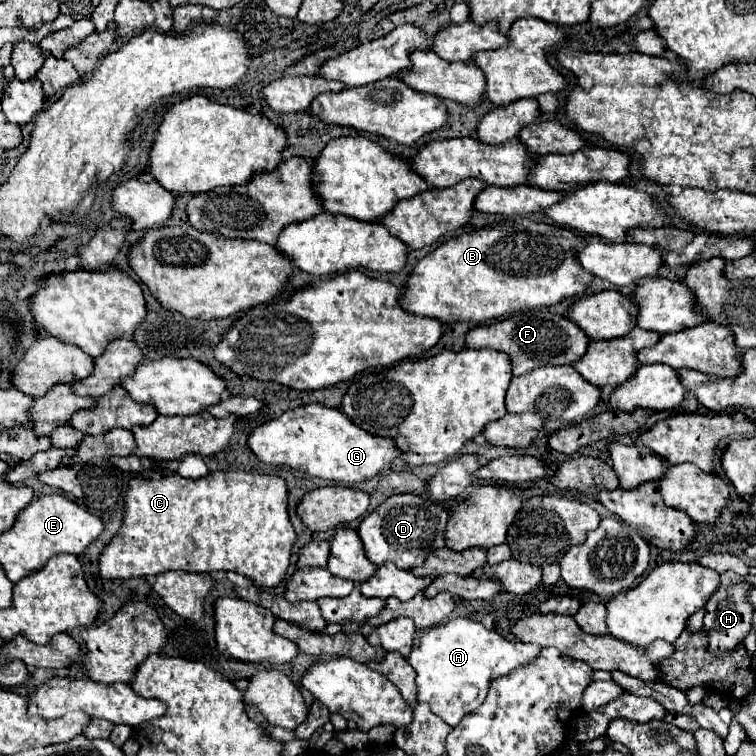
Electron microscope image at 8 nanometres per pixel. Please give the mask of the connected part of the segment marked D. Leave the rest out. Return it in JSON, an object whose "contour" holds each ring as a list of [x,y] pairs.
{"contour":[[[396,494],[384,500],[372,514],[368,514],[358,526],[358,536],[364,544],[366,558],[376,566],[394,562],[402,570],[420,566],[426,556],[438,548],[444,548],[444,530],[448,512],[430,500],[414,494]]]}

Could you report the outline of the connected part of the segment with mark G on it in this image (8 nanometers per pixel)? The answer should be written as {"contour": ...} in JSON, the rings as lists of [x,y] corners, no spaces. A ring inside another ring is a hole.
{"contour":[[[306,404],[284,412],[276,420],[256,426],[248,436],[248,448],[262,462],[290,466],[306,472],[308,476],[332,480],[344,486],[374,478],[384,466],[400,456],[392,440],[370,436],[352,424],[344,412],[326,408],[322,404]]]}

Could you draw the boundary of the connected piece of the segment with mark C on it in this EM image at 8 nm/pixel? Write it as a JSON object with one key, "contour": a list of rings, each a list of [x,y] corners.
{"contour":[[[215,471],[202,478],[182,478],[174,472],[160,480],[132,478],[124,498],[124,520],[118,534],[98,558],[104,579],[147,577],[168,572],[212,572],[232,570],[250,578],[256,586],[272,588],[284,578],[296,532],[288,518],[288,492],[280,476],[244,471]]]}

